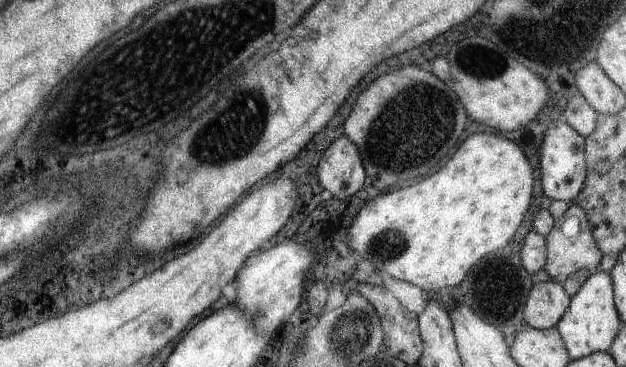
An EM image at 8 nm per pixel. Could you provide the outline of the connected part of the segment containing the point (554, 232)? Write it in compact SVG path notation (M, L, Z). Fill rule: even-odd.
M575 203L569 204L565 212L554 222L552 230L545 236L545 249L543 269L545 273L548 273L551 280L561 284L578 269L585 268L594 272L597 271L602 255L596 247L595 239L592 237L592 230L589 229L588 218L584 209L581 209ZM573 215L578 219L578 232L571 237L565 237L561 234L559 227L565 219L573 217Z

